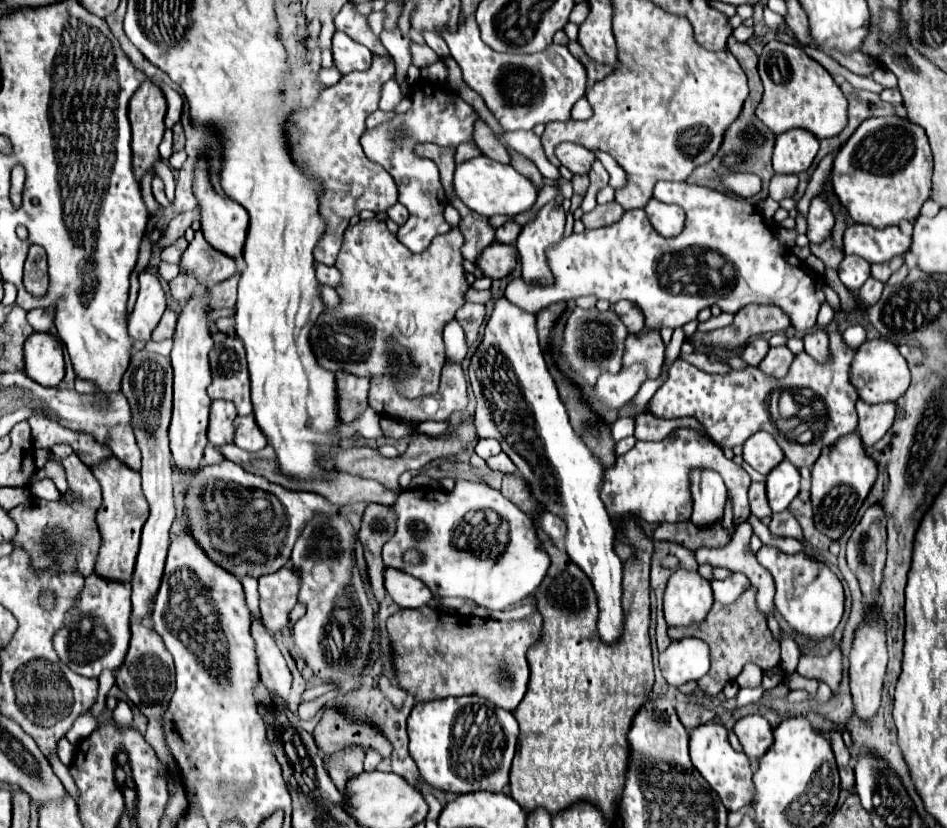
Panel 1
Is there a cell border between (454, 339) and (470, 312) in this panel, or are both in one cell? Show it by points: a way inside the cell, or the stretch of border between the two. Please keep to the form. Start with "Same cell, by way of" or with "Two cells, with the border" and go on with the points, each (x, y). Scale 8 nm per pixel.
Two cells, with the border (455, 318), (459, 322), (459, 325), (461, 325), (461, 327), (463, 328), (463, 331), (466, 335), (466, 340), (468, 341), (469, 345)

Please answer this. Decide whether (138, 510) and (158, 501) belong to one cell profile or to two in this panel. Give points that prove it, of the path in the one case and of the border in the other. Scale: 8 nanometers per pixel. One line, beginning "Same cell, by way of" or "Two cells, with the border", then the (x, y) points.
Two cells, with the border (130, 582), (139, 552), (143, 525), (147, 522), (150, 515), (150, 507), (142, 490), (139, 471)

